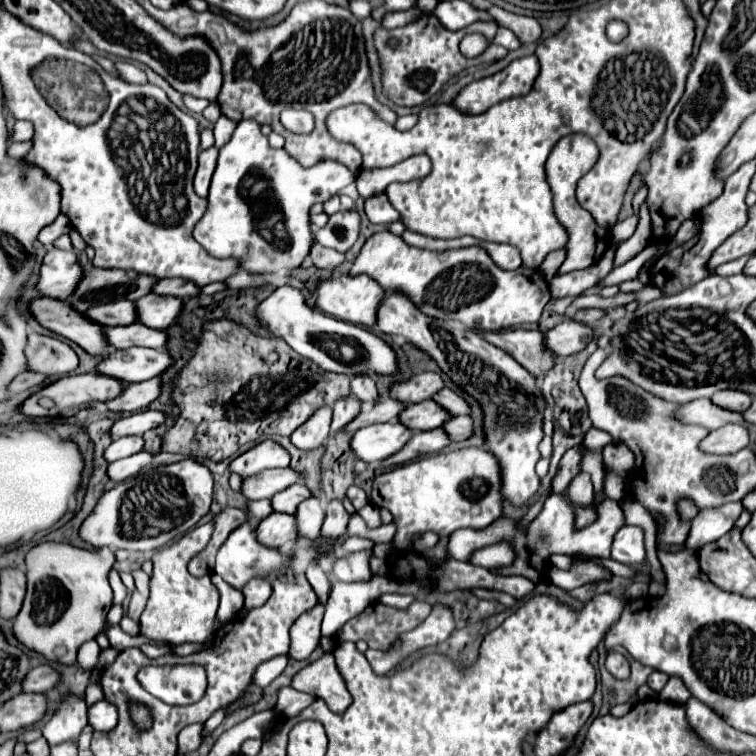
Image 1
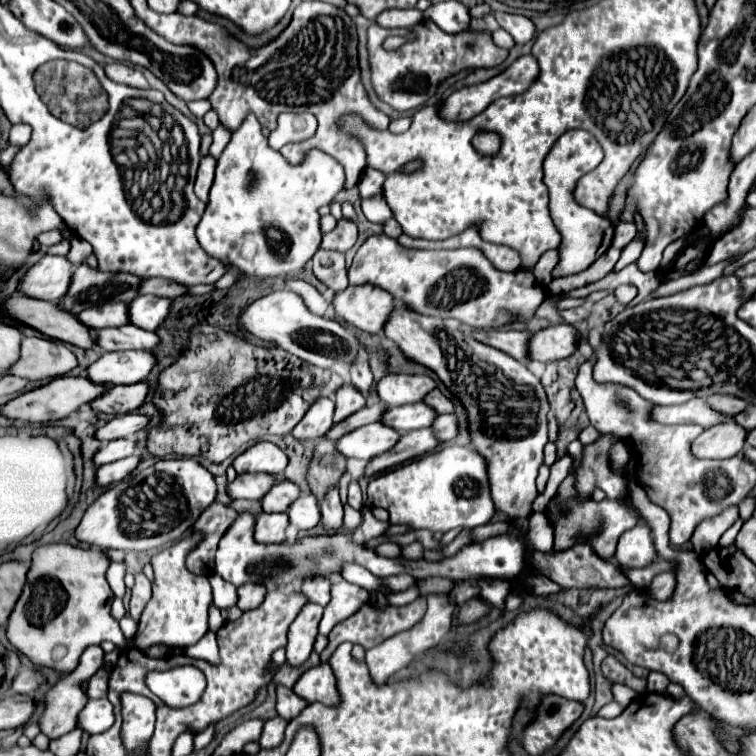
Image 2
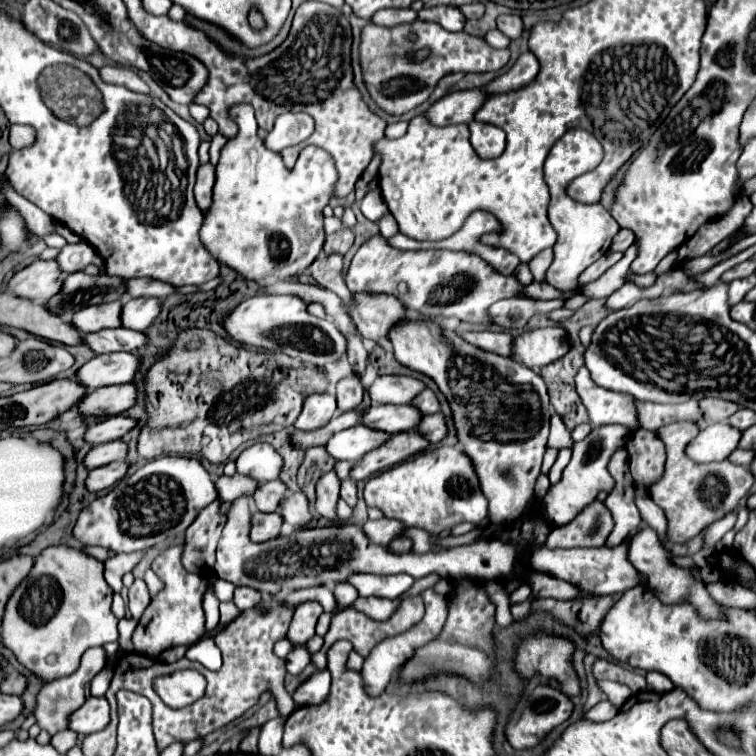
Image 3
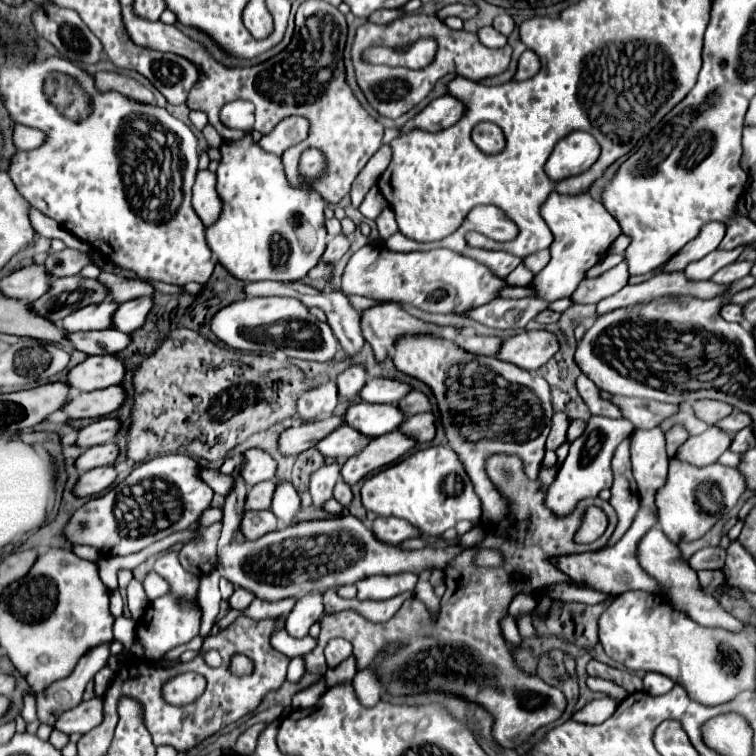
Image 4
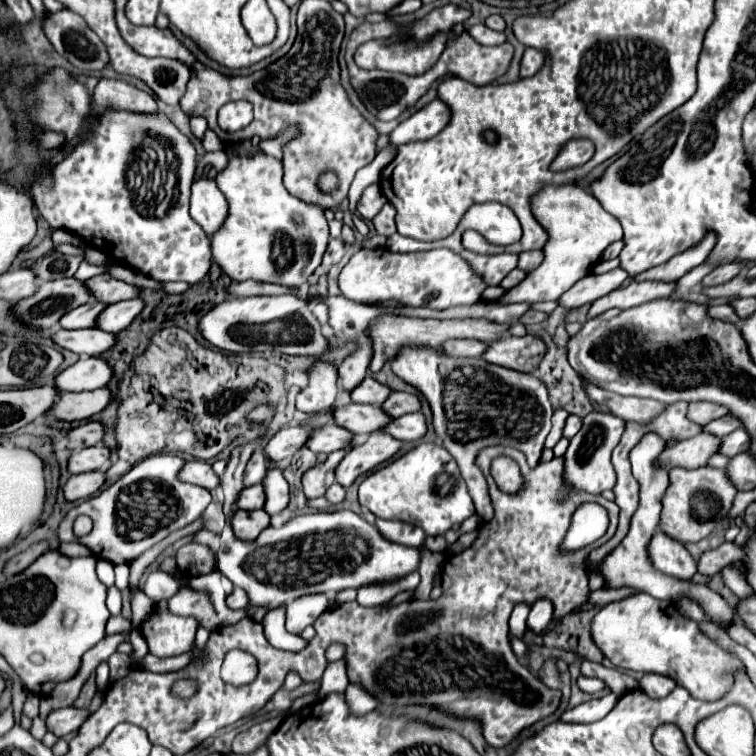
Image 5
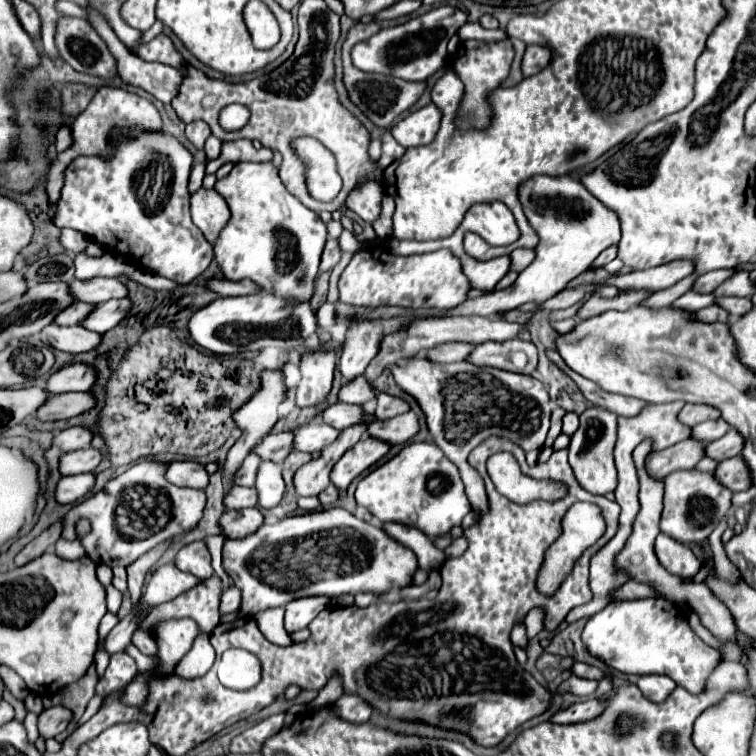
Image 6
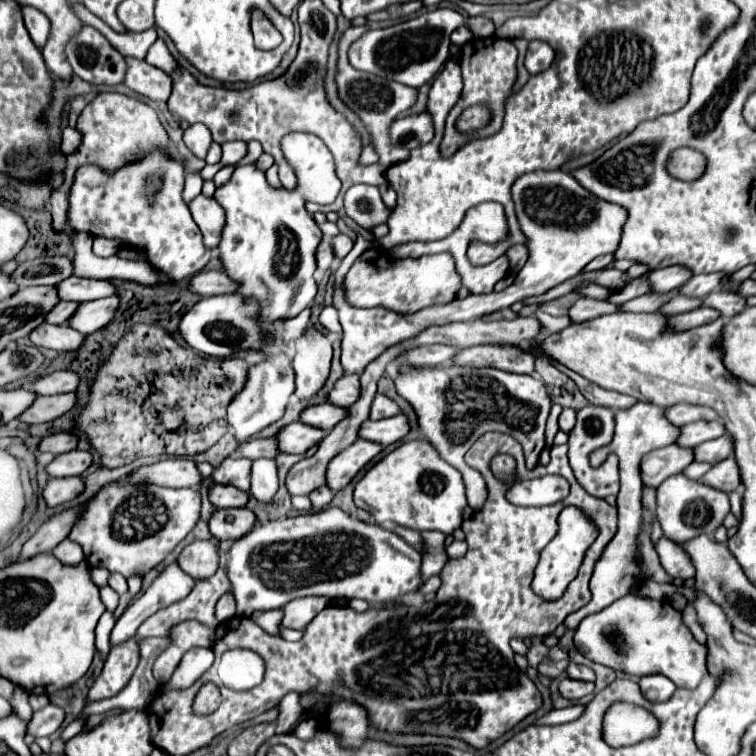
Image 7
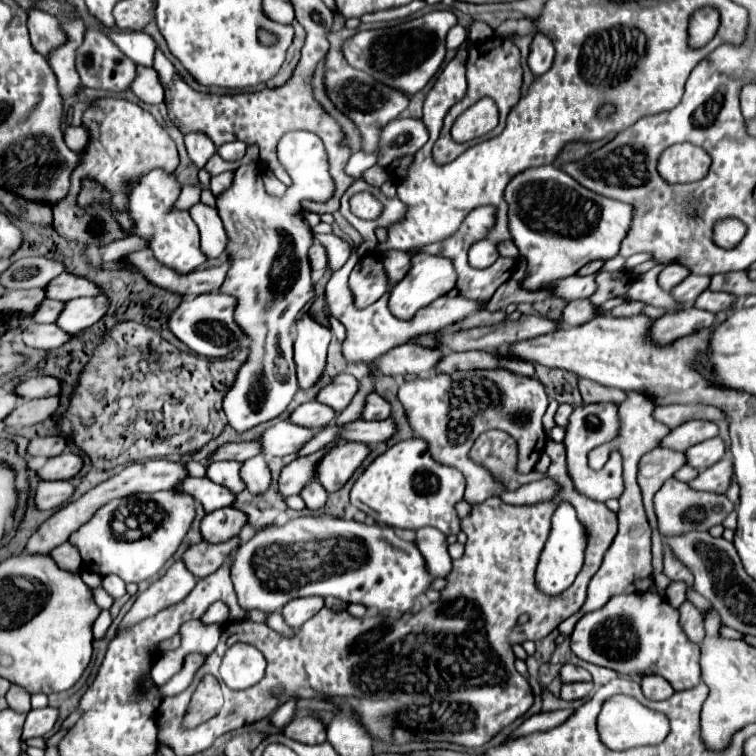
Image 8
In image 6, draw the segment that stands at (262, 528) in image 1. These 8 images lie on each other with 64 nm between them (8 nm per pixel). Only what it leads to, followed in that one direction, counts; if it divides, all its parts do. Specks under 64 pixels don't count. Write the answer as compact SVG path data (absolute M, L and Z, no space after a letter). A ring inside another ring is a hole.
M258 508L226 510L222 514L222 530L228 538L246 538L264 524L264 514Z

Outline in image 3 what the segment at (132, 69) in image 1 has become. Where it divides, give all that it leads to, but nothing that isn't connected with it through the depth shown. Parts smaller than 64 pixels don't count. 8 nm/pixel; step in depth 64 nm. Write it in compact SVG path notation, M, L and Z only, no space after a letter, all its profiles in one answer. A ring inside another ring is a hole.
M104 66L104 68L100 68L100 76L104 82L126 86L128 90L134 90L134 92L144 92L144 94L150 92L148 84L138 74L124 66Z

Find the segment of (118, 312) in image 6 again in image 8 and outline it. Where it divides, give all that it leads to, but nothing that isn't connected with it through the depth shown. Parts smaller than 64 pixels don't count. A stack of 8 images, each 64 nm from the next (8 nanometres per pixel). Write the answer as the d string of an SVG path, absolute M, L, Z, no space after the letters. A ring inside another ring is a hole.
M92 296L92 298L76 298L66 302L66 310L62 318L58 318L58 326L70 334L80 334L86 328L100 322L110 308L108 296Z

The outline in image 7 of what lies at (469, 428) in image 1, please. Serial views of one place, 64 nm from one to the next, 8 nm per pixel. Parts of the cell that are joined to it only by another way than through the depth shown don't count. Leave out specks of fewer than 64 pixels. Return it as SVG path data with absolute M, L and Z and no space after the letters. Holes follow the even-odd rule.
M398 414L398 416L376 420L376 422L368 420L366 424L362 424L362 430L358 434L364 440L388 446L388 444L394 444L394 442L402 440L408 432L410 432L410 420L408 420L408 416Z

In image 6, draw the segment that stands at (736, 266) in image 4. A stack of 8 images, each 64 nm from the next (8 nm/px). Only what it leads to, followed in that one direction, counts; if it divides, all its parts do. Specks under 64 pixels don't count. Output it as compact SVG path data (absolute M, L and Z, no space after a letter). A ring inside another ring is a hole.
M720 268L720 270L706 272L706 274L702 274L702 276L696 278L692 290L702 292L702 294L708 294L708 292L712 292L716 286L720 286L724 280L728 280L734 272L736 272L736 270L732 270L732 268Z

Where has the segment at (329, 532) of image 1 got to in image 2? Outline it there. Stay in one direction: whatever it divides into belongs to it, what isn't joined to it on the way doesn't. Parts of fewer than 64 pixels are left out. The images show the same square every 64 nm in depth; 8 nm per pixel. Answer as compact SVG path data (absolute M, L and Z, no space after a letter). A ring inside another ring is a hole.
M338 488L330 490L326 498L320 502L320 512L322 512L322 526L328 532L338 532L344 524L344 506L338 496Z

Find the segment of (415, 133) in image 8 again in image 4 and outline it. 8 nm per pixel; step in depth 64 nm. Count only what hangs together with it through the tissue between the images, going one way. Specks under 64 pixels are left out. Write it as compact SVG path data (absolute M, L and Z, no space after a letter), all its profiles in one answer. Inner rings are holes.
M446 94L442 98L432 100L416 118L406 122L402 132L406 134L406 132L410 132L410 128L422 128L422 130L438 132L442 128L454 126L464 114L466 114L466 104L462 104L462 100Z

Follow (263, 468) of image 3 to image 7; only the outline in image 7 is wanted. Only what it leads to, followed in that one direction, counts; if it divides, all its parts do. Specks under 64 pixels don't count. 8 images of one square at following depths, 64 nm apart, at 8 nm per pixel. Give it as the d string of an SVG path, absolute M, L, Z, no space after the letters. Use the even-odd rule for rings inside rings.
M228 458L220 468L216 468L214 478L218 484L232 484L232 486L240 486L240 490L248 490L250 468L252 468L250 458Z

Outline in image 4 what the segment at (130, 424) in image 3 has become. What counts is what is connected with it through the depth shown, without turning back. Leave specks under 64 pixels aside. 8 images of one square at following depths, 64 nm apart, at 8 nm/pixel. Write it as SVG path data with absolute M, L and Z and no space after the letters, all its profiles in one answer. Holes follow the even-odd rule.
M116 418L96 420L96 422L92 422L90 426L86 426L86 428L80 430L76 444L78 444L82 450L86 450L86 448L90 448L90 446L114 442L120 426L122 426L122 424L120 424L120 420L116 420Z

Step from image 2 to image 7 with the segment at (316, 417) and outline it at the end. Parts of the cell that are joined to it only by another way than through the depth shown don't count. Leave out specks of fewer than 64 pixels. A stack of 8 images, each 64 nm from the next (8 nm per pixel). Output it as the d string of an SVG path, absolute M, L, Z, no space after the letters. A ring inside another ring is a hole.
M310 328L296 342L296 396L300 400L314 398L330 376L332 364L332 344L326 336Z

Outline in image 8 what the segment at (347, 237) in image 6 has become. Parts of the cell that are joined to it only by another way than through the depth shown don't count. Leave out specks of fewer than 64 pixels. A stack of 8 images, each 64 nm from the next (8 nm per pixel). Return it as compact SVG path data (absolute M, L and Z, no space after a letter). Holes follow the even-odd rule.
M314 234L314 238L326 246L330 270L338 270L340 266L344 266L344 262L350 256L350 244L346 240L342 240L340 236L334 236L334 234Z

